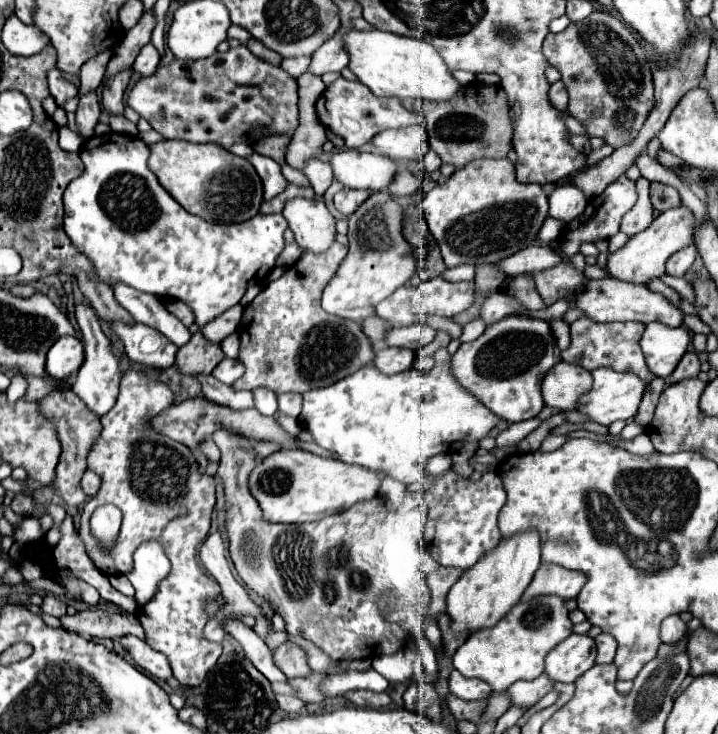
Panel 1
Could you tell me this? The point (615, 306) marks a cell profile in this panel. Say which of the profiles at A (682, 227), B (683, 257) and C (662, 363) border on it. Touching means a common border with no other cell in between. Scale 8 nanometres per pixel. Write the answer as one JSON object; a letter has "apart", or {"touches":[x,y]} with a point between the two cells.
{"A":{"touches":[628,281]},"B":"apart","C":{"touches":[663,324]}}

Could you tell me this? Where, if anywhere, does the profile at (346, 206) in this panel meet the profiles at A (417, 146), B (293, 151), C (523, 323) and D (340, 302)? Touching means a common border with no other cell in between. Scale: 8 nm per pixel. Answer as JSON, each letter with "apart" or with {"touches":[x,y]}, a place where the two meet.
{"A":"apart","B":"apart","C":"apart","D":{"touches":[360,204]}}

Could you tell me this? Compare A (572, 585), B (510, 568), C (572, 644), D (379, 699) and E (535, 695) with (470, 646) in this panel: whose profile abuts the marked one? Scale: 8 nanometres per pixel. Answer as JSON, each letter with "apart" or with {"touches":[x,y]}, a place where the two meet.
{"A":{"touches":[545,594]},"B":{"touches":[497,621]},"C":{"touches":[551,649]},"D":"apart","E":{"touches":[525,680]}}

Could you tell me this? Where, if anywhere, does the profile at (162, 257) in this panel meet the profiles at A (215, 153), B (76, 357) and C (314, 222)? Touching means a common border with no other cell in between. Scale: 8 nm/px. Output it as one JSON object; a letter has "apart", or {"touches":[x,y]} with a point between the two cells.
{"A":{"touches":[182,206]},"B":"apart","C":{"touches":[285,220]}}

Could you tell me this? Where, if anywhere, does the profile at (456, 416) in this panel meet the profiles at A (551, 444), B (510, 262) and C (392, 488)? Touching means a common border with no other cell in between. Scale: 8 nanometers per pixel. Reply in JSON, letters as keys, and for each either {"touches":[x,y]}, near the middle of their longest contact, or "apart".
{"A":"apart","B":"apart","C":{"touches":[392,477]}}

